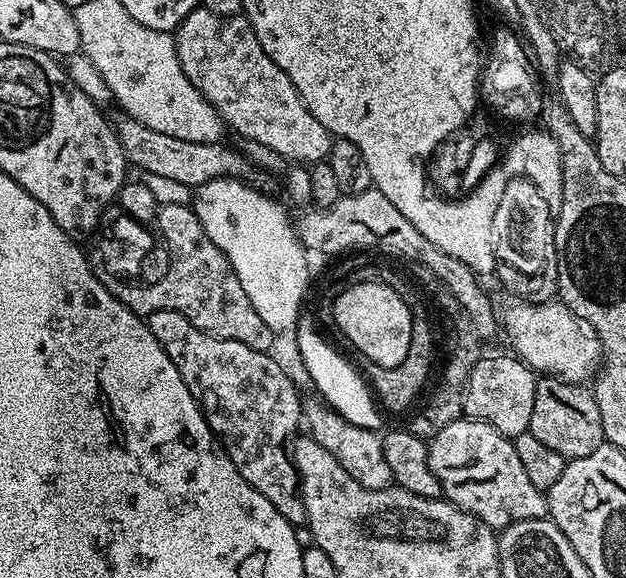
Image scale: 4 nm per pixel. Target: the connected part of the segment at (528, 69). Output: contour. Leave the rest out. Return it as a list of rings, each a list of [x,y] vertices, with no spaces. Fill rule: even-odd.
[[[499,28],[492,34],[491,52],[487,54],[480,75],[480,97],[485,106],[487,104],[507,120],[536,119],[542,111],[541,82],[528,49],[518,38],[507,28]]]

